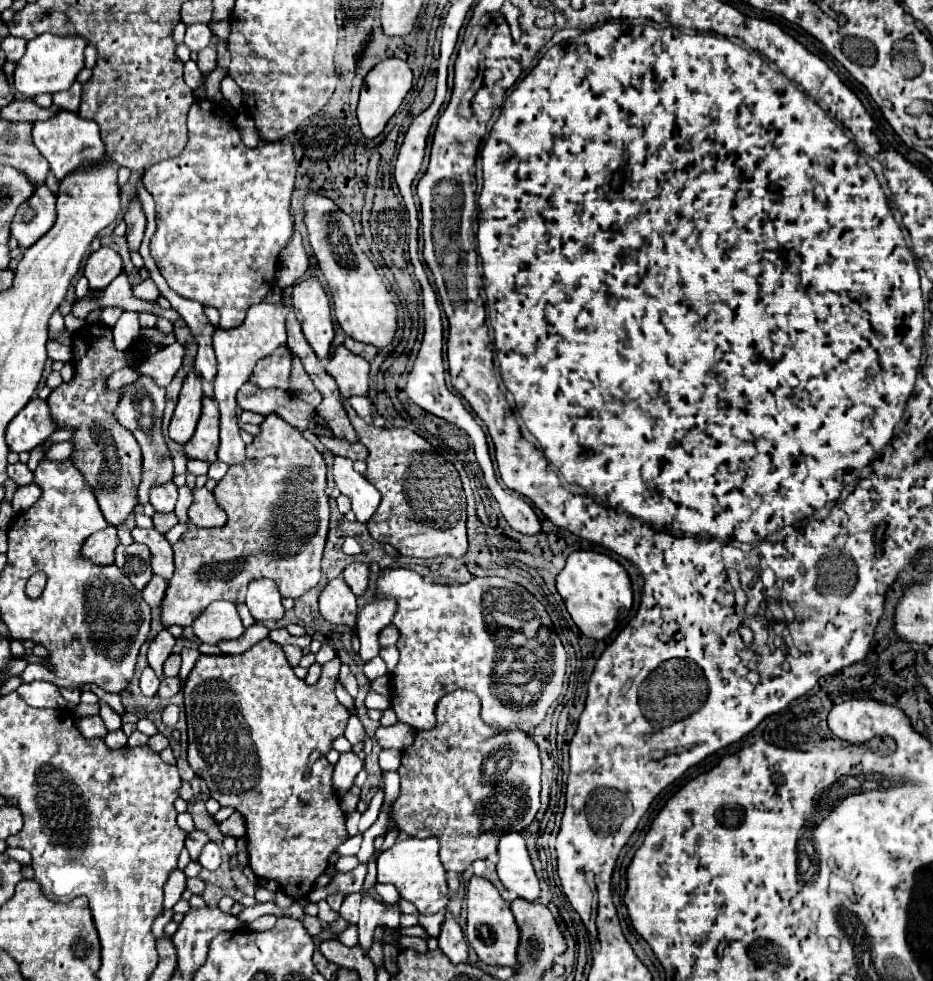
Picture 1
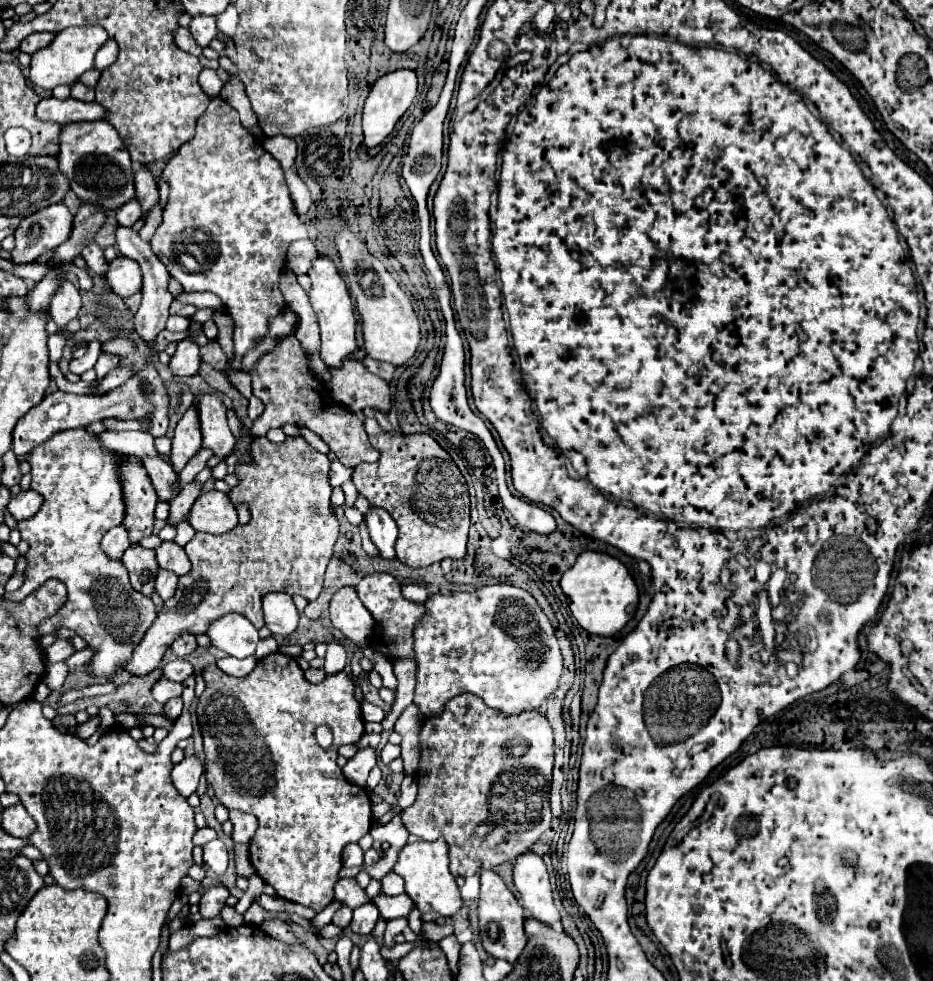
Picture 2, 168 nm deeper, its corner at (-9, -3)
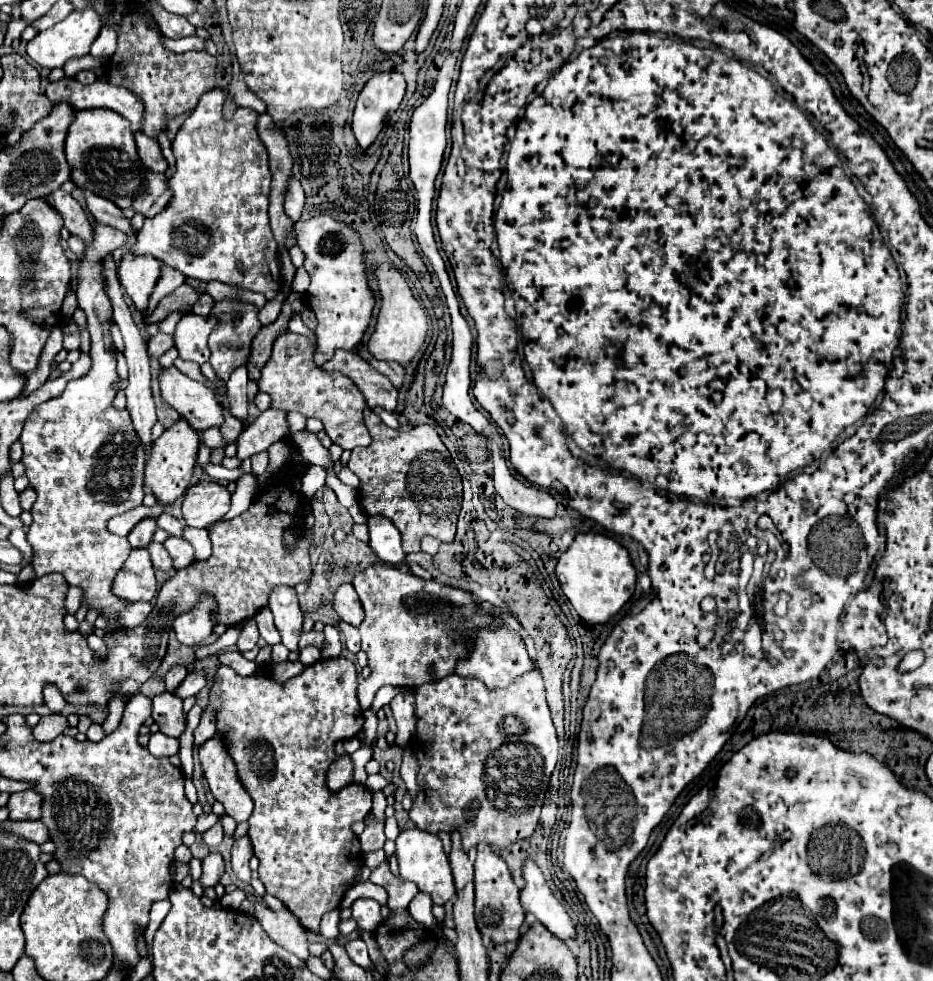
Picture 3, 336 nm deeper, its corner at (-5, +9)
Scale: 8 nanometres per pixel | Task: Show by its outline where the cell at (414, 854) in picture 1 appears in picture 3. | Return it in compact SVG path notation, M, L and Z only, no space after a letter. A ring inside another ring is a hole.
M420 829L400 831L400 835L396 839L396 857L398 857L398 865L400 865L400 877L416 883L420 891L430 893L432 901L436 905L444 905L448 899L452 899L452 895L456 893L456 887L454 887L448 857L442 849L442 841L436 835L432 835L428 831L420 831Z

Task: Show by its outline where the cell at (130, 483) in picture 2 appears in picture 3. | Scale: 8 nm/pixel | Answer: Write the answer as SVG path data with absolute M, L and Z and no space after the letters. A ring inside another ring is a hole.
M146 517L130 531L128 541L132 547L146 547L152 541L154 531L156 531L156 521L152 517Z

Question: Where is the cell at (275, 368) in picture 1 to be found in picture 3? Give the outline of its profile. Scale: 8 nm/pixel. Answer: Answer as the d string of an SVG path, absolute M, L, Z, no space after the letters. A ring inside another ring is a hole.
M286 331L274 341L272 357L262 367L258 379L258 389L272 397L270 409L320 419L332 443L340 445L342 449L350 451L354 447L368 447L372 439L362 419L362 411L366 407L362 393L342 373L326 373L320 367L316 367L312 355L314 343L304 335L294 335Z

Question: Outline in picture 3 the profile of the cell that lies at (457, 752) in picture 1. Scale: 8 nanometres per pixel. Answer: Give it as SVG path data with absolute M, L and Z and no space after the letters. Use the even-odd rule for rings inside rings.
M530 671L526 673L524 677L518 677L510 687L506 689L486 689L486 685L480 685L478 681L466 681L464 677L456 677L456 675L448 675L436 683L426 683L422 687L416 689L416 709L414 709L414 715L416 715L416 741L410 745L412 753L416 755L418 763L420 763L420 771L418 771L418 795L412 803L412 809L408 811L408 817L416 823L418 829L424 829L424 831L430 831L434 835L438 833L454 833L458 831L460 837L462 837L462 847L464 851L470 851L472 847L478 847L478 845L494 845L496 849L506 849L508 845L516 843L516 841L522 841L526 837L530 837L536 829L536 825L540 823L540 809L542 809L542 803L544 803L544 795L546 795L546 789L548 789L548 781L550 781L550 775L554 771L554 765L556 765L556 757L558 757L558 739L556 739L556 729L552 725L552 717L550 717L550 709L546 705L546 697L544 697L544 683L542 683L542 677L538 671ZM436 689L466 689L466 705L462 701L462 707L458 707L458 711L454 709L452 713L452 707L450 703L446 701L448 707L440 707L440 699L444 697L444 691L436 691ZM512 715L512 727L502 727L504 725L504 719Z

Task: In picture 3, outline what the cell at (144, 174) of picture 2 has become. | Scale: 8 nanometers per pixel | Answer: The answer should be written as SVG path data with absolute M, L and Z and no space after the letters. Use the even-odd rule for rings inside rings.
M136 131L134 137L136 137L136 147L138 147L138 157L142 159L142 163L144 163L152 173L162 173L162 171L166 171L168 163L166 163L166 159L162 157L162 151L160 151L158 141L152 141L152 137L144 137L144 133L140 133L140 131Z

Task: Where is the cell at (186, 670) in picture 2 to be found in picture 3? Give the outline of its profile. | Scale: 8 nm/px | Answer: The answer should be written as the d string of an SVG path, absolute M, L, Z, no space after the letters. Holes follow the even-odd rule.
M174 665L174 667L170 667L168 669L168 673L166 673L166 677L164 677L164 681L166 681L166 691L174 691L176 689L176 685L180 685L180 681L186 677L186 667L184 665Z

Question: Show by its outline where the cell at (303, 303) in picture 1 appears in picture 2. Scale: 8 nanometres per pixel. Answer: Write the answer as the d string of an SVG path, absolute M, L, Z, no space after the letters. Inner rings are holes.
M320 255L314 263L312 269L308 271L308 277L312 279L312 289L310 289L310 303L312 309L318 315L320 321L320 331L322 331L322 345L320 345L320 357L328 367L338 369L342 365L342 361L354 353L356 349L356 325L358 325L358 317L354 315L354 305L352 305L352 297L350 291L338 271L338 267L332 263L332 259L328 259L326 255Z

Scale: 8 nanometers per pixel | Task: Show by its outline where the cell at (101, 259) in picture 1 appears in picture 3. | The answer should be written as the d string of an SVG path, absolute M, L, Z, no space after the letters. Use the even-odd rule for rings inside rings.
M124 253L120 267L118 267L118 281L132 297L136 307L144 311L148 297L160 277L160 263L148 255L134 255Z

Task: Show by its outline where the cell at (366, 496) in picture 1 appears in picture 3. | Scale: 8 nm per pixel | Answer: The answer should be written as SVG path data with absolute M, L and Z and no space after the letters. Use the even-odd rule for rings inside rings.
M370 515L368 517L368 531L370 531L370 547L378 555L378 559L386 563L402 563L404 551L400 545L400 531L388 521L384 515Z

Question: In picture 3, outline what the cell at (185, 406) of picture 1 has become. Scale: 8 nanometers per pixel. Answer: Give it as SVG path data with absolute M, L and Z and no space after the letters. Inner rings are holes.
M182 417L154 441L154 445L150 449L150 459L146 461L144 485L156 495L158 503L162 503L162 505L174 503L188 489L198 447L200 447L198 433L192 431L188 421L182 421Z

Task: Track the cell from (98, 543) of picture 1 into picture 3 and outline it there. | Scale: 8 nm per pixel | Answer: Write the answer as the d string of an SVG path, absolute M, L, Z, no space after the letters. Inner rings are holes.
M140 505L140 507L134 507L130 509L128 513L122 513L118 517L112 517L108 521L108 529L114 533L114 535L120 535L120 537L126 537L132 527L144 519L144 517L158 517L162 513L162 505L154 505L154 507L146 507L146 505Z

